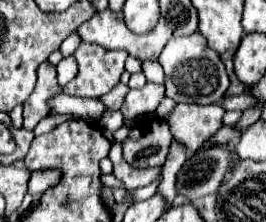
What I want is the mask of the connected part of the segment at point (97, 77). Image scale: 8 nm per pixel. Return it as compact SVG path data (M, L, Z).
M81 43L75 51L79 75L63 87L67 95L101 97L109 93L125 71L125 51L105 51L99 45Z

